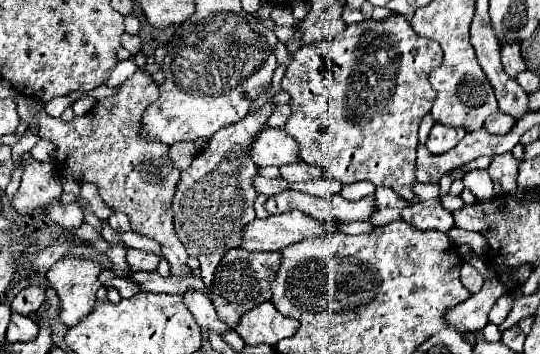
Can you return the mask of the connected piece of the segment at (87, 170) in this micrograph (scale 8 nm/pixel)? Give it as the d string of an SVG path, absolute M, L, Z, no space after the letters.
M138 69L132 77L128 77L122 85L116 87L116 93L110 97L100 99L88 113L74 117L72 121L52 119L44 111L38 113L36 121L40 127L40 137L48 139L54 145L54 167L58 167L58 173L62 177L74 179L76 183L94 183L98 187L98 193L102 201L112 207L112 211L122 211L128 215L132 231L146 235L154 241L158 241L164 249L164 259L170 263L170 271L174 277L186 277L192 273L192 269L186 265L188 253L184 245L178 241L172 225L172 197L180 179L180 169L174 167L174 163L168 157L170 147L164 143L158 143L156 139L142 139L142 115L150 103L154 103L160 97L160 89L154 83L152 75L148 71Z

